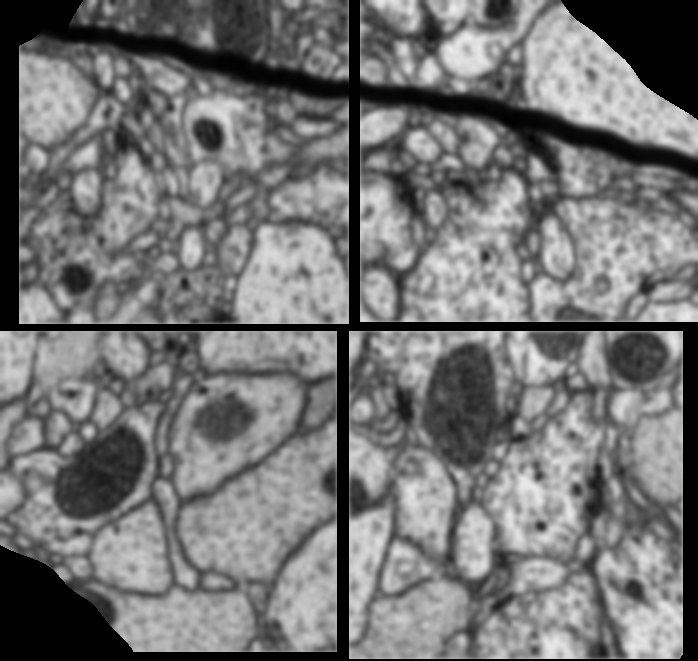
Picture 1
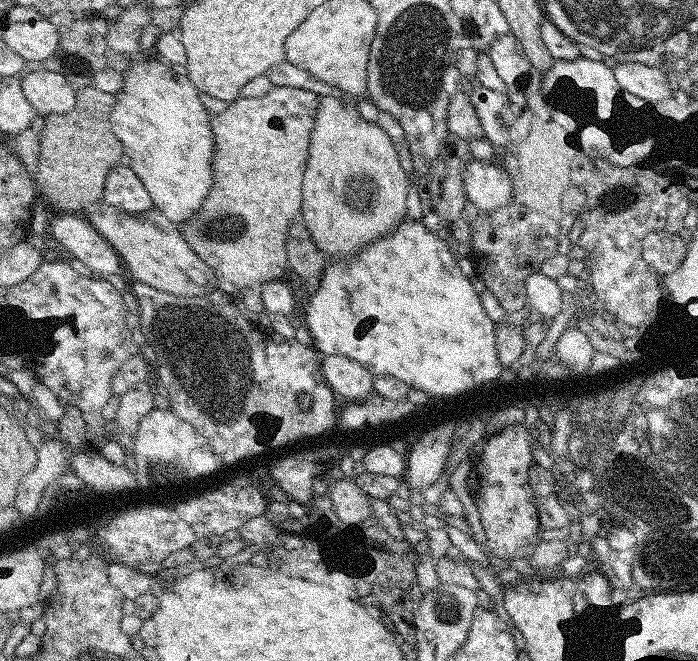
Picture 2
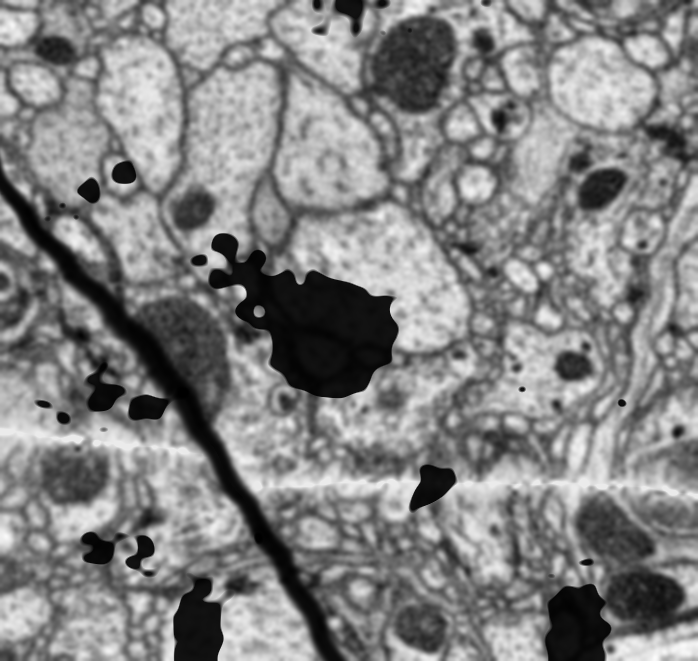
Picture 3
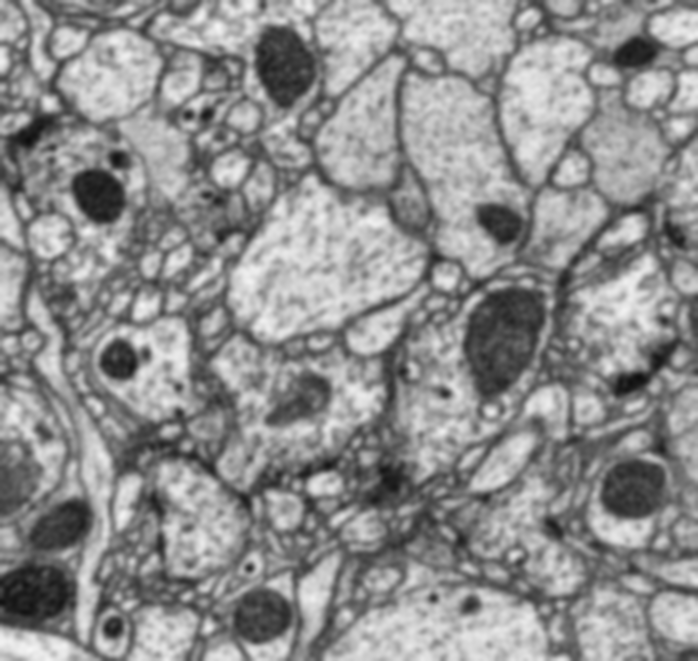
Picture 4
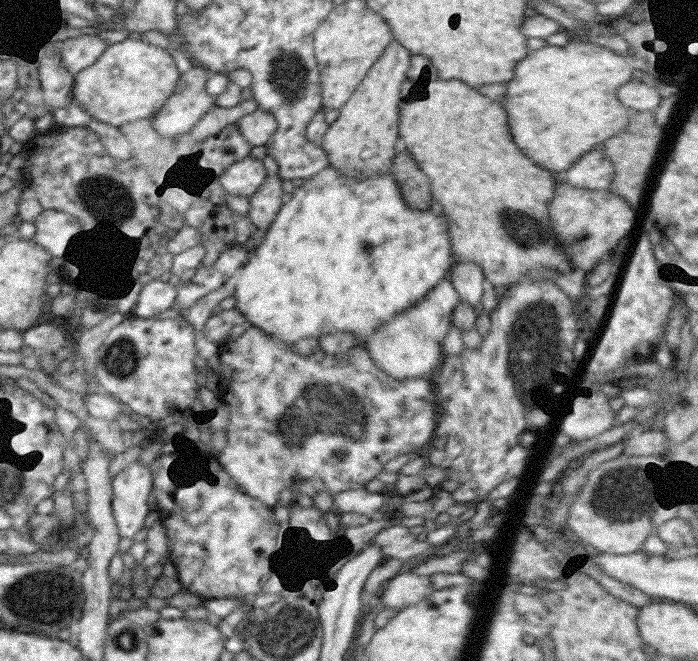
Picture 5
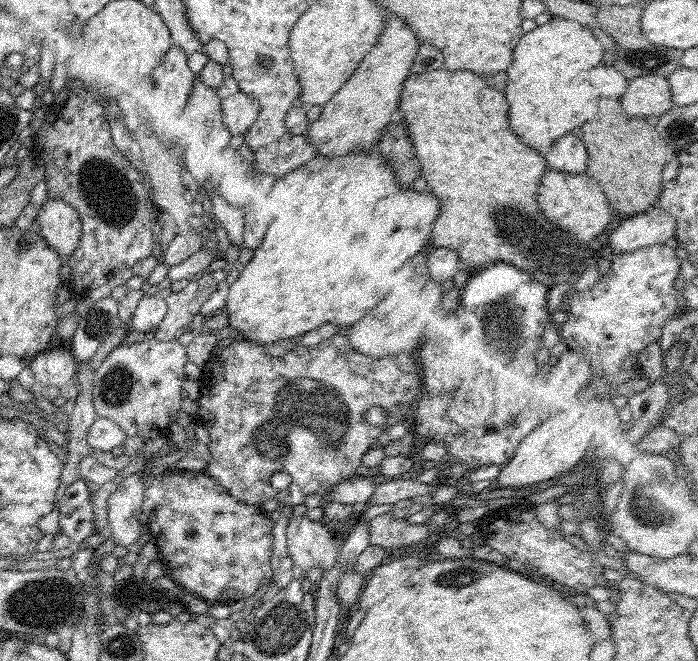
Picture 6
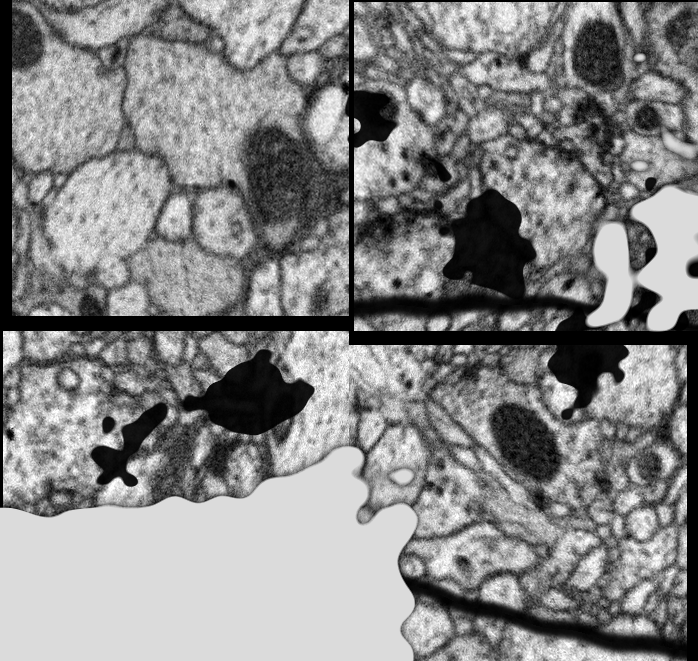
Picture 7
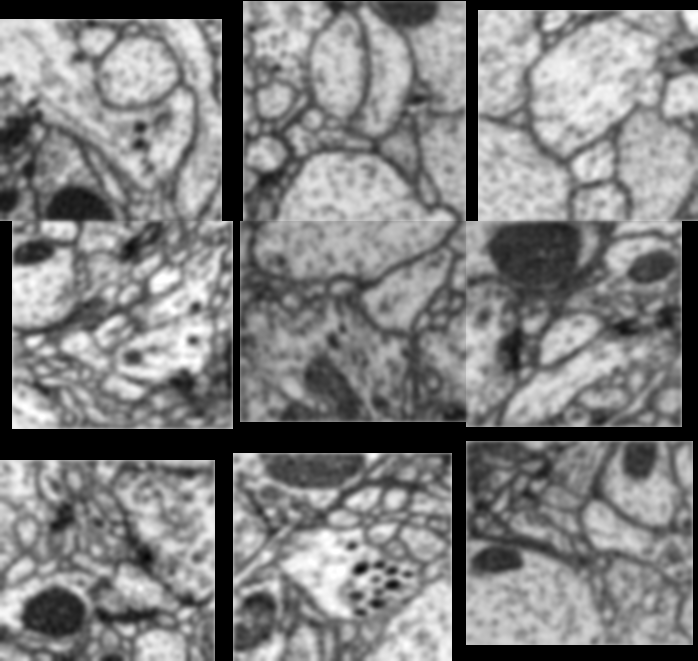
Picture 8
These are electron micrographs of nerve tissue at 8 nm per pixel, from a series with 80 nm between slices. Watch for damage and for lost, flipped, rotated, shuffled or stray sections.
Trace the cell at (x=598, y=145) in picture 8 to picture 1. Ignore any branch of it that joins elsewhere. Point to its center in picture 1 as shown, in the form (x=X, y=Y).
(x=406, y=566)

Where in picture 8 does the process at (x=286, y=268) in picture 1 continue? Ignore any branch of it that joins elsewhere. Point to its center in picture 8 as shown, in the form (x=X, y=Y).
(x=353, y=220)

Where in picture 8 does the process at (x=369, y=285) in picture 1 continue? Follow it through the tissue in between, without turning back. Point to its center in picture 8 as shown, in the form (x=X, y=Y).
(x=395, y=303)

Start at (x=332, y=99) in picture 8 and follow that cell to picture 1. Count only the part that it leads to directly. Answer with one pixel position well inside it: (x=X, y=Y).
(x=130, y=553)

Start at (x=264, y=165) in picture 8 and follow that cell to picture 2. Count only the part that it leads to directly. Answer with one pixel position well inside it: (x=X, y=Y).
(x=485, y=187)

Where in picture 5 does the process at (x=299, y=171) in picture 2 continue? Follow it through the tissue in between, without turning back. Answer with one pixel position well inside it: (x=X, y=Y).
(x=492, y=192)

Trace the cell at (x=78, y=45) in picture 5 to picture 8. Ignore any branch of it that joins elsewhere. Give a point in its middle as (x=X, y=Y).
(x=97, y=42)

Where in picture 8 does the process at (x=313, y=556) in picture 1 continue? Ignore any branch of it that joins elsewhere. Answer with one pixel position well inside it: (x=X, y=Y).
(x=584, y=80)

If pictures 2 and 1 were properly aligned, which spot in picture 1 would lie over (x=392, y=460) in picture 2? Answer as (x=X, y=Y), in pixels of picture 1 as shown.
(x=421, y=147)

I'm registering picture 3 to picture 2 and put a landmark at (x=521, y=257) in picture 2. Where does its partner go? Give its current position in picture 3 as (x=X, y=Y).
(x=507, y=245)

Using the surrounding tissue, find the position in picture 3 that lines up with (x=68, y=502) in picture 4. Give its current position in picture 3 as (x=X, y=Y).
(x=603, y=506)

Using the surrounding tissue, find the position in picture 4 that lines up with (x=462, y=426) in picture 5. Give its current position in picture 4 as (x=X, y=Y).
(x=423, y=391)

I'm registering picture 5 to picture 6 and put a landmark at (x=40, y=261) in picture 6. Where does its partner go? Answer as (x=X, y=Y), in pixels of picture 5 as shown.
(x=37, y=254)

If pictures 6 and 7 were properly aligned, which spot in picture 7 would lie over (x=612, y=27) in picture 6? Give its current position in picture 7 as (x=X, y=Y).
(x=53, y=273)

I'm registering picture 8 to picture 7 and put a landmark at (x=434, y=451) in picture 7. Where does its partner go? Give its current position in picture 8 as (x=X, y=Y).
(x=112, y=125)

